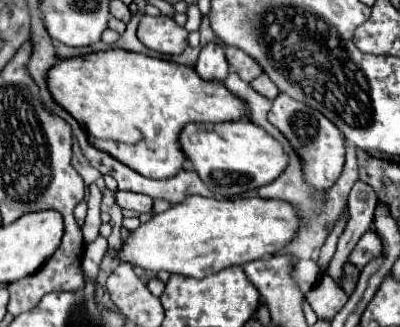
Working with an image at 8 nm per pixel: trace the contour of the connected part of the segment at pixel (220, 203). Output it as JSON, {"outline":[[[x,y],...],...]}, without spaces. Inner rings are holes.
{"outline":[[[193,195],[185,201],[169,207],[163,213],[153,215],[147,223],[141,223],[121,243],[117,259],[145,271],[167,271],[183,277],[203,279],[233,265],[245,265],[247,261],[271,257],[283,245],[287,245],[297,233],[295,209],[277,199],[215,199]]]}

